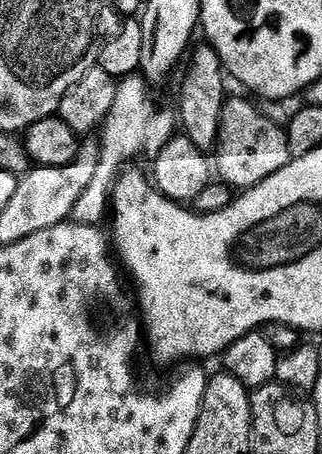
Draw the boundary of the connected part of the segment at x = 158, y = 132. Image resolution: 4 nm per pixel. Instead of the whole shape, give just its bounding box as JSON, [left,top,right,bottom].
[74,75,176,225]

